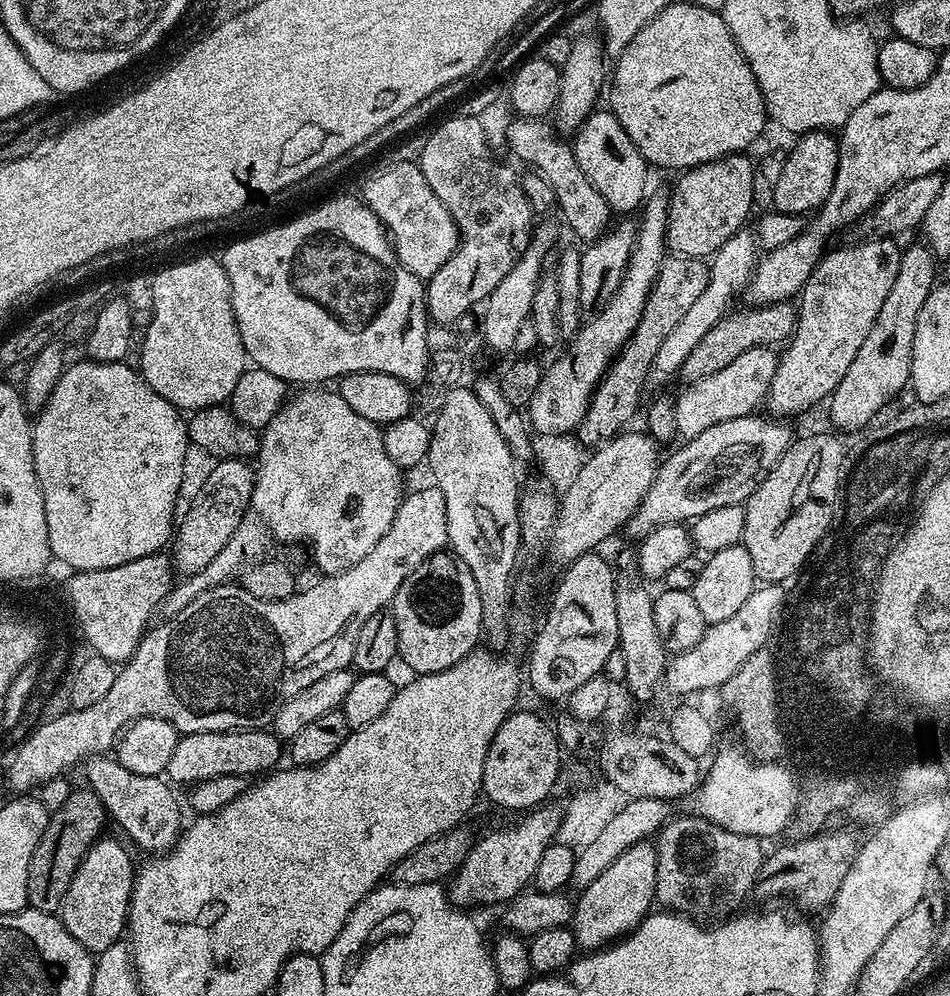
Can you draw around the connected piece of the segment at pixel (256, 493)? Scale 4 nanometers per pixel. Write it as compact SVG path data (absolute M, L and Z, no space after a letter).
M312 386L297 391L300 393L285 400L274 418L270 418L268 425L260 432L260 468L258 464L255 469L256 485L238 530L234 530L230 542L226 542L222 551L207 566L202 566L200 572L173 583L168 597L156 608L157 621L174 618L174 614L186 610L186 606L190 606L198 594L206 594L206 590L214 586L235 581L245 565L265 555L264 535L267 532L284 544L292 544L295 540L300 544L308 544L313 562L321 568L319 571L325 576L333 576L345 572L354 566L354 562L362 562L362 558L366 558L366 554L378 546L382 534L390 530L398 506L406 495L405 473L386 452L383 445L386 436L380 433L383 432L381 425L362 418L362 414L354 414L354 410L350 410L349 404L340 397L339 391L324 390L323 387Z

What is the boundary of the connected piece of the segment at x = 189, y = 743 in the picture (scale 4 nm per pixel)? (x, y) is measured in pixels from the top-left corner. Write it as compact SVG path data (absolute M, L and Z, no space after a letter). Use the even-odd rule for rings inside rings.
M271 730L184 734L176 741L166 776L176 786L179 786L178 784L195 786L203 780L218 778L222 774L238 774L252 778L257 774L264 774L275 769L281 763L279 762L280 752L282 756L282 741ZM255 772L260 773L255 774Z

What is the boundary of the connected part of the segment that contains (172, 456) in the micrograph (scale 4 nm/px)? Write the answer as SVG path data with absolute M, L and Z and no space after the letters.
M81 360L81 364L69 363L65 367L54 394L35 417L32 453L46 506L53 557L69 564L69 569L89 572L146 558L169 543L174 532L174 504L182 481L182 462L190 441L181 409L158 395L135 367L127 368L124 362L99 364L97 360Z

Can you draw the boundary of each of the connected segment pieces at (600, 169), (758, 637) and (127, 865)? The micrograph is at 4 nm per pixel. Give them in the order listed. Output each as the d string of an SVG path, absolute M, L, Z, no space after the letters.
M593 110L584 119L584 125L575 133L574 151L578 166L593 184L594 190L602 194L613 213L632 214L632 211L635 213L643 205L649 191L650 165L638 150L638 146L630 142L630 134L622 130L615 114L610 110L600 111Z
M779 584L757 587L731 618L709 624L698 646L690 646L690 650L675 653L665 663L663 687L668 687L676 696L688 696L703 688L723 689L725 682L734 678L738 670L742 670L742 662L746 662L746 658L750 658L759 648L765 647L769 643L768 639L773 639L777 627L777 611L783 607L785 599L785 589Z
M101 838L92 845L72 875L58 915L66 930L70 930L70 934L74 934L88 952L99 954L117 944L125 935L133 875L134 863L127 850L118 841L107 838Z

